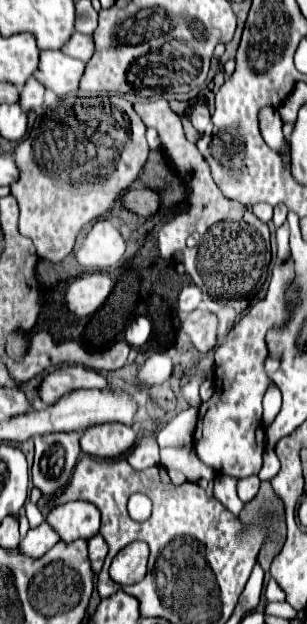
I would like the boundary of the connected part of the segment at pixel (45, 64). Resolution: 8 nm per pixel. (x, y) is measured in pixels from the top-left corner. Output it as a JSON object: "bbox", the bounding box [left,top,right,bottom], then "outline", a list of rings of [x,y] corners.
{"bbox":[34,50,86,96],"outline":[[[44,50],[40,54],[40,66],[34,76],[56,96],[76,94],[84,66],[86,62],[74,60],[60,50]]]}

